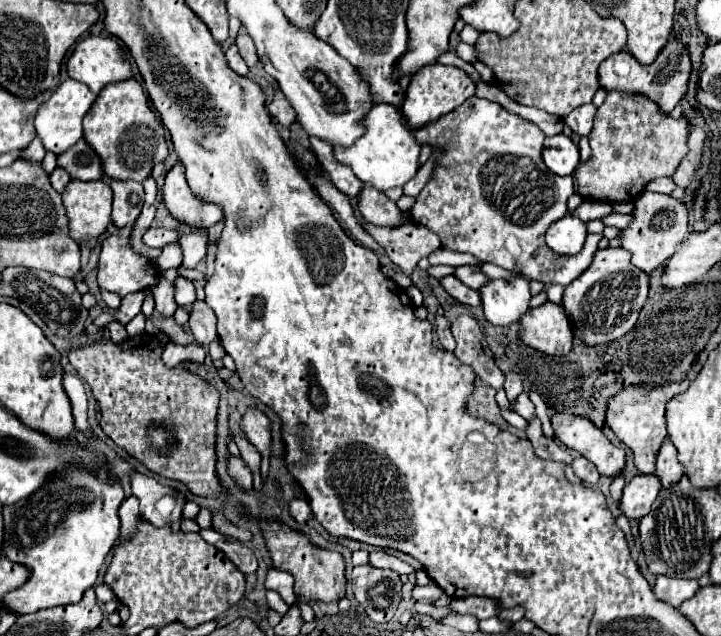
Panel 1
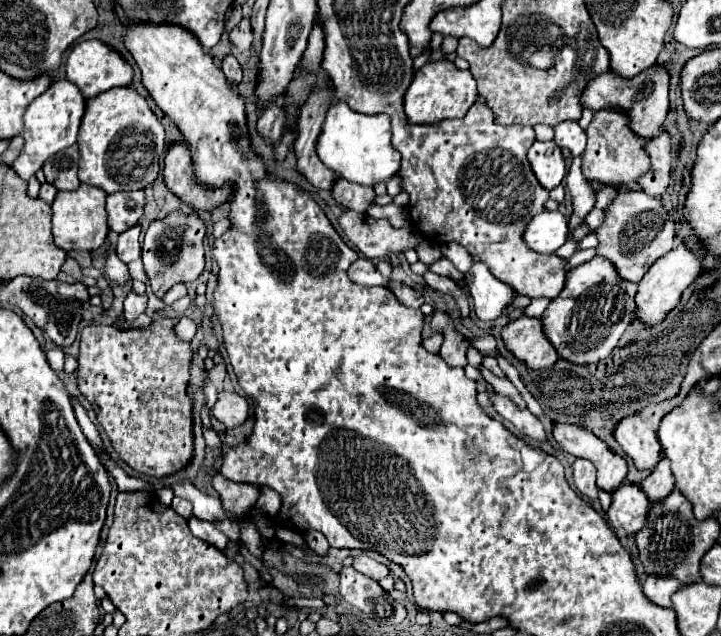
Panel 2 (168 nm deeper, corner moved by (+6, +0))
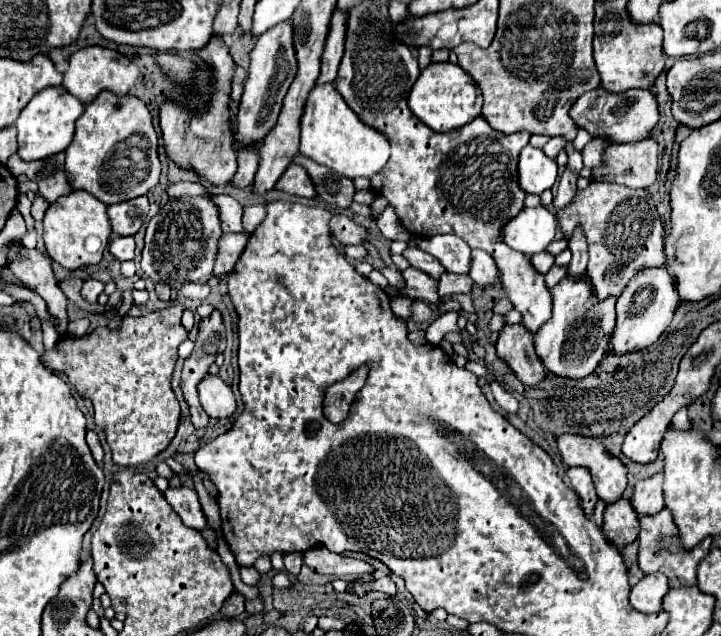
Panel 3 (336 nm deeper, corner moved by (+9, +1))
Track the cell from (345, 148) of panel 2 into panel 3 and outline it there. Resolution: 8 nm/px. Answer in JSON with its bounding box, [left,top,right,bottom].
[300,82,390,178]

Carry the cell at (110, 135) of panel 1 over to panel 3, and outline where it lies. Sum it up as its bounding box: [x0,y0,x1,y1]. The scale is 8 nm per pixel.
[66,94,160,206]

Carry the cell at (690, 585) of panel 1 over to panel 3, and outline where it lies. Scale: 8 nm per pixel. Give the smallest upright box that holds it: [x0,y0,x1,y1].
[630,574,670,612]

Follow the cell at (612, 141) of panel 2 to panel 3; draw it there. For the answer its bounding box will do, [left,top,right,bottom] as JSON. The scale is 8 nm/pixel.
[582,138,608,168]

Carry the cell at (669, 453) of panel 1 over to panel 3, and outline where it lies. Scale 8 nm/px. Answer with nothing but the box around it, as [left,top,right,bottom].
[630,474,664,516]

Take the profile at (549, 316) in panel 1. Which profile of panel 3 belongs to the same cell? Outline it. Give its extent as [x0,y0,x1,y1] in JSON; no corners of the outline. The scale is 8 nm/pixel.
[496,324,546,386]

